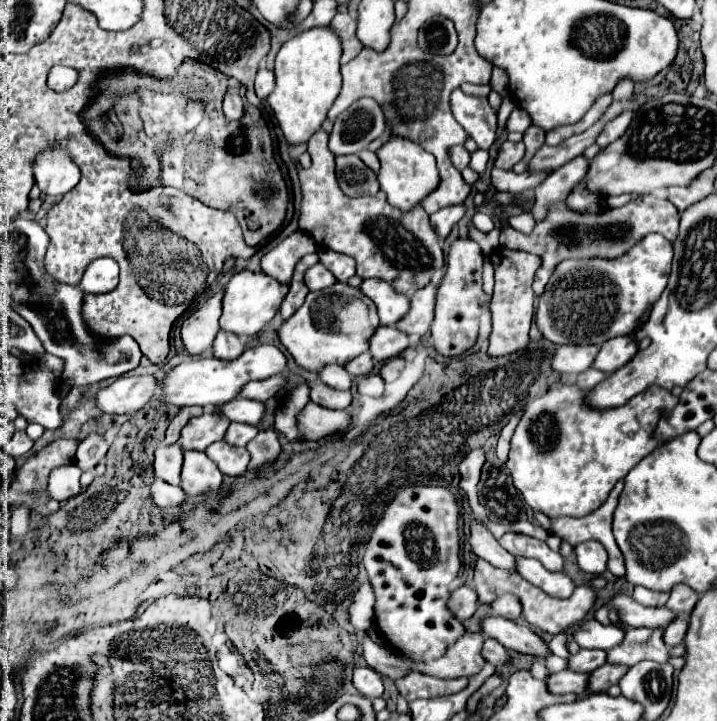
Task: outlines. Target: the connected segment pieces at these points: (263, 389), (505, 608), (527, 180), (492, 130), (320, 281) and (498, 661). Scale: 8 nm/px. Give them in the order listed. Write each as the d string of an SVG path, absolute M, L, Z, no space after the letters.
M283 374L279 376L271 376L267 380L257 380L257 382L249 382L241 388L239 396L241 398L249 398L249 400L259 400L259 402L265 402L267 398L275 396L285 384L285 378Z
M501 596L501 600L495 600L491 608L497 616L503 616L507 620L517 620L521 616L521 604L515 600L515 596Z
M493 168L491 172L491 182L501 192L523 192L539 184L539 180L543 180L543 176L539 176L537 172L513 174L511 170L499 170L499 168Z
M459 88L451 94L451 110L455 120L477 142L477 146L481 150L489 150L497 138L497 114L489 106L487 98L467 96Z
M315 264L315 266L309 268L307 274L305 274L305 284L307 284L307 288L309 288L311 292L329 288L329 286L333 286L335 282L337 282L335 276L333 276L327 268L323 268L323 264Z
M487 638L483 644L483 658L491 662L495 668L501 668L511 662L511 656L507 654L507 650L497 640L491 640L491 638Z

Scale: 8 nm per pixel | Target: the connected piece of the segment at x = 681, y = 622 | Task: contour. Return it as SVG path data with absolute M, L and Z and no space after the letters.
M679 614L673 622L669 622L669 626L665 628L665 634L663 634L663 640L667 646L677 646L683 642L685 638L685 632L687 632L687 616L685 614Z

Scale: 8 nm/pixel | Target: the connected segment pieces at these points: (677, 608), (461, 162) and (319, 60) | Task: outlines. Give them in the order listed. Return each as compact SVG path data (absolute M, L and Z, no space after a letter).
M675 584L671 590L671 598L667 602L667 608L675 614L679 614L679 612L689 614L693 610L693 606L697 604L697 600L699 600L699 594L691 586Z
M455 146L451 148L451 160L457 170L463 170L469 164L469 152L463 146Z
M329 26L303 30L279 48L275 58L277 84L275 90L269 94L267 102L273 108L275 118L289 144L307 142L327 118L327 112L333 106L341 88L341 50L341 40Z

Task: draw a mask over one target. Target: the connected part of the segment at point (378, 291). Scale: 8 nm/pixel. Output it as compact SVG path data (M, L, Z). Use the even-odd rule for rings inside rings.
M367 278L367 280L363 280L363 284L359 288L377 306L379 322L383 326L393 326L399 318L405 316L405 312L409 308L409 298L403 294L397 294L391 288L391 284L383 282L379 278Z

